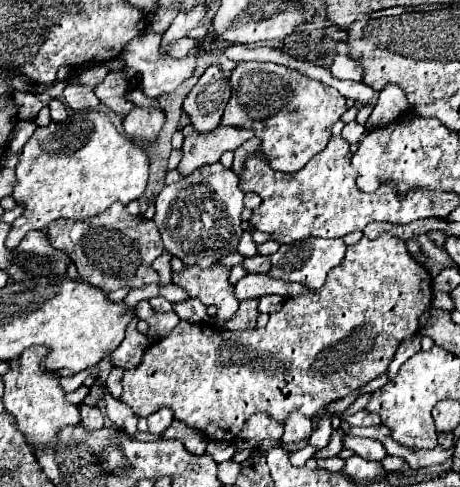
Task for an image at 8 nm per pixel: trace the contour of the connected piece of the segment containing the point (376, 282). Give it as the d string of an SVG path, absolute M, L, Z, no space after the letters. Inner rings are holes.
M381 234L377 240L369 240L369 238L363 236L357 244L347 246L343 262L339 266L335 266L327 274L327 280L325 280L325 284L319 290L313 290L307 296L287 298L285 304L283 304L283 308L279 312L271 314L271 318L269 318L269 322L267 322L265 328L253 328L253 330L245 330L245 332L231 332L231 330L217 330L217 328L207 326L207 324L191 324L187 320L181 320L169 336L165 336L163 340L151 344L145 350L145 354L143 354L143 358L141 358L141 362L139 362L137 368L123 372L123 378L121 378L121 384L123 384L121 402L125 402L127 406L131 406L133 412L135 412L135 416L139 416L139 418L147 418L149 414L153 414L153 412L157 412L161 408L171 408L173 414L175 414L175 418L179 422L187 424L189 428L201 432L207 440L215 440L215 442L237 440L241 436L247 420L253 414L259 414L259 412L269 414L275 422L281 422L281 424L293 412L299 412L299 414L303 414L307 418L313 418L315 410L319 410L321 406L325 406L329 402L335 402L339 398L345 398L347 394L351 394L353 390L357 390L359 386L363 386L365 382L369 382L373 378L379 378L381 374L387 372L387 366L393 360L395 350L399 348L399 344L407 336L417 334L417 330L419 330L419 318L425 314L425 310L431 308L431 298L433 298L431 274L423 266L419 266L417 262L413 262L413 258L409 256L405 240L401 240L397 236L391 236L391 234Z

